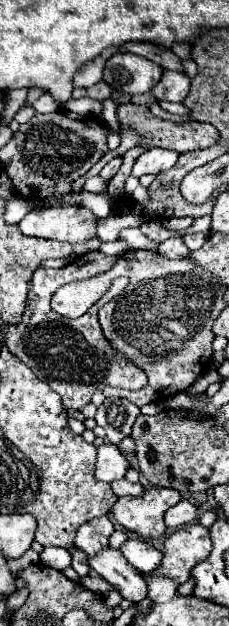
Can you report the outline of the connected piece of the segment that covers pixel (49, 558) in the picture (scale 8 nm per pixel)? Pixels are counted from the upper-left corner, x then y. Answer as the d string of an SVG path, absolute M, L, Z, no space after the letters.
M45 548L41 552L41 564L55 570L65 570L71 566L71 552L63 548Z

